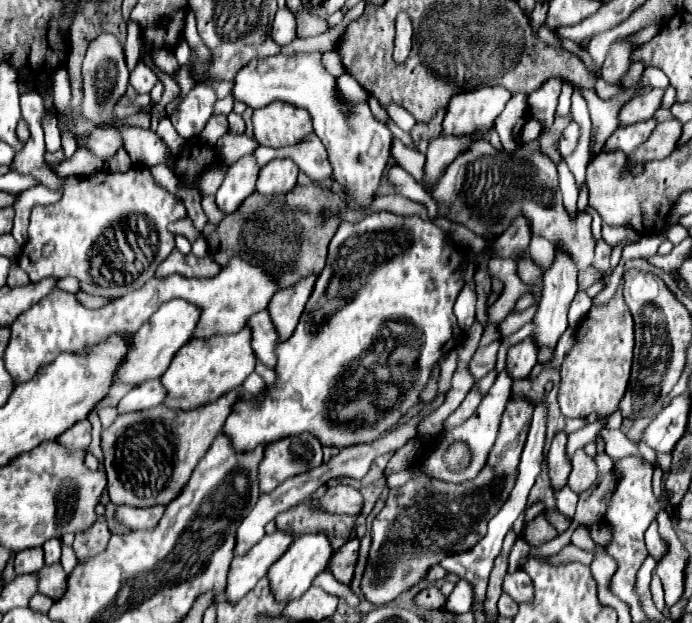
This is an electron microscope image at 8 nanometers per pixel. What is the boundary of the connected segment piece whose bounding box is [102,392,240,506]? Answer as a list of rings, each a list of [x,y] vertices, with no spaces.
[[[228,392],[228,396],[194,408],[194,412],[154,406],[142,412],[118,416],[114,424],[102,432],[104,470],[108,474],[110,500],[118,506],[170,504],[182,492],[196,464],[222,430],[238,394],[240,392]]]

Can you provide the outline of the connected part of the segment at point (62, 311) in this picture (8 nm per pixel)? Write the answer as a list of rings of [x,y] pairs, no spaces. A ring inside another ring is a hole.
[[[238,256],[232,258],[214,278],[186,278],[180,274],[152,278],[148,284],[144,284],[144,288],[130,292],[128,296],[122,296],[120,300],[98,310],[82,306],[74,294],[56,288],[30,310],[22,312],[10,326],[12,334],[3,355],[5,368],[10,372],[14,384],[28,382],[42,366],[50,364],[64,352],[82,352],[84,348],[96,346],[118,332],[134,334],[170,298],[182,298],[200,310],[200,320],[192,332],[192,338],[204,340],[214,334],[234,334],[246,326],[248,316],[266,310],[276,290],[278,286],[272,284],[268,274]]]

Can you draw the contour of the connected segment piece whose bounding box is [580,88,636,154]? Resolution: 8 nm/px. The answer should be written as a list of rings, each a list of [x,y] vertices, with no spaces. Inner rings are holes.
[[[580,88],[584,100],[588,102],[588,110],[590,110],[590,118],[592,118],[592,126],[596,128],[596,148],[594,154],[602,152],[602,146],[606,142],[606,138],[618,128],[618,110],[624,102],[628,102],[630,98],[636,96],[636,90],[626,90],[610,100],[602,100],[598,98],[598,94],[594,90],[588,88]]]

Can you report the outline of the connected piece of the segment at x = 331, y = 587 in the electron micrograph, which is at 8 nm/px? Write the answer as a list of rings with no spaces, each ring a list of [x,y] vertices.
[[[320,572],[320,576],[316,576],[314,584],[320,586],[320,588],[324,588],[324,590],[330,592],[330,594],[342,596],[350,606],[356,607],[360,603],[360,598],[351,592],[350,586],[340,584],[340,582],[338,582],[332,574],[328,574],[328,572]]]

